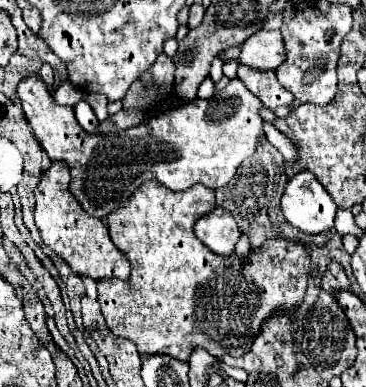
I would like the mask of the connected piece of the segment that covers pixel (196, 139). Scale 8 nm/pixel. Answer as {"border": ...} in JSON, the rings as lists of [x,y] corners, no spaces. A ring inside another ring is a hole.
{"border":[[[28,75],[26,79],[22,79],[22,83],[18,85],[18,95],[22,101],[26,121],[32,127],[32,131],[36,131],[36,139],[40,141],[42,149],[48,153],[52,161],[68,163],[72,175],[70,191],[76,195],[80,205],[92,217],[98,219],[106,219],[106,215],[114,211],[114,207],[118,207],[118,203],[122,203],[122,199],[126,199],[140,185],[140,179],[156,179],[172,191],[188,189],[194,183],[202,183],[210,189],[224,187],[236,175],[242,161],[250,159],[256,153],[258,141],[264,137],[264,129],[262,129],[264,121],[260,117],[260,109],[264,105],[238,77],[230,79],[228,85],[210,99],[192,99],[178,111],[164,113],[152,119],[148,125],[142,123],[138,127],[130,127],[120,133],[108,133],[106,137],[98,133],[90,135],[82,131],[82,127],[74,117],[74,109],[66,105],[58,105],[54,101],[54,95],[38,75]]]}

